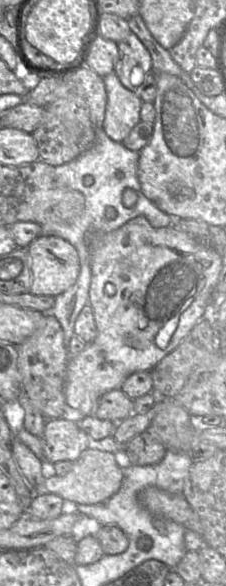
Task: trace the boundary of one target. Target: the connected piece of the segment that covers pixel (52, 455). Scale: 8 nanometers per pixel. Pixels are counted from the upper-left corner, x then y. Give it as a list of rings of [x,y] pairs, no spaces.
[[[64,418],[47,419],[41,440],[47,465],[74,462],[93,444],[76,422]]]

